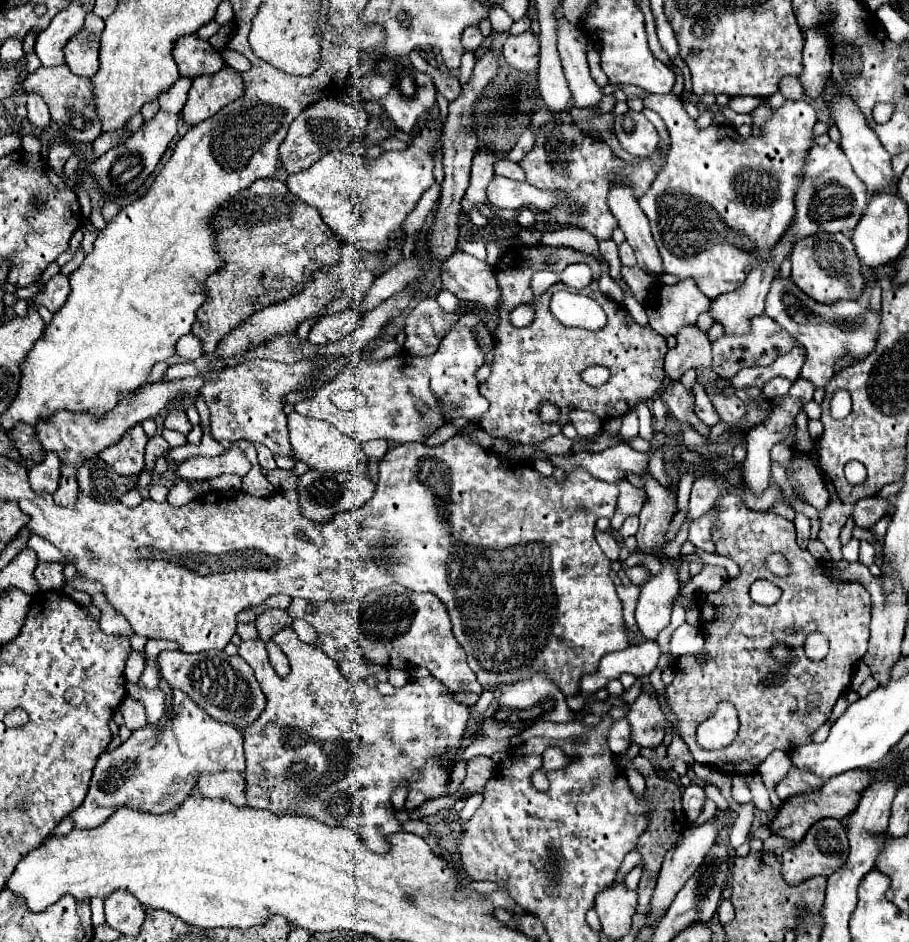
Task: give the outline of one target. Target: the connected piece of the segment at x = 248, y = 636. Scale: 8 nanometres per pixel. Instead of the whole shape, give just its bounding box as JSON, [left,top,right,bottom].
[237,620,259,640]

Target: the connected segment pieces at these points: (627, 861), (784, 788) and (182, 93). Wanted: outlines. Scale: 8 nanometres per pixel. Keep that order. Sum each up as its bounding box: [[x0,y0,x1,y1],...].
[[611,848,641,886],[777,766,825,802],[159,76,193,114]]

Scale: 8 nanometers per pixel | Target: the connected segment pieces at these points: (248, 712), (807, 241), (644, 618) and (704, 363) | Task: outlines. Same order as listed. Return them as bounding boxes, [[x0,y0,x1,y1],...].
[[157,650,265,730],[791,234,865,304],[635,564,679,640],[665,326,711,382]]

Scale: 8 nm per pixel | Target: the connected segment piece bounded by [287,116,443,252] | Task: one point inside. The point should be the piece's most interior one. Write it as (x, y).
(363, 200)

